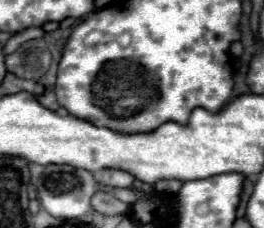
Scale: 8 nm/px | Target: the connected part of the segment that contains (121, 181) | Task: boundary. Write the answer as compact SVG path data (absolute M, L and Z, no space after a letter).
M101 170L97 176L103 186L111 186L111 188L127 188L135 180L131 174L123 170Z

